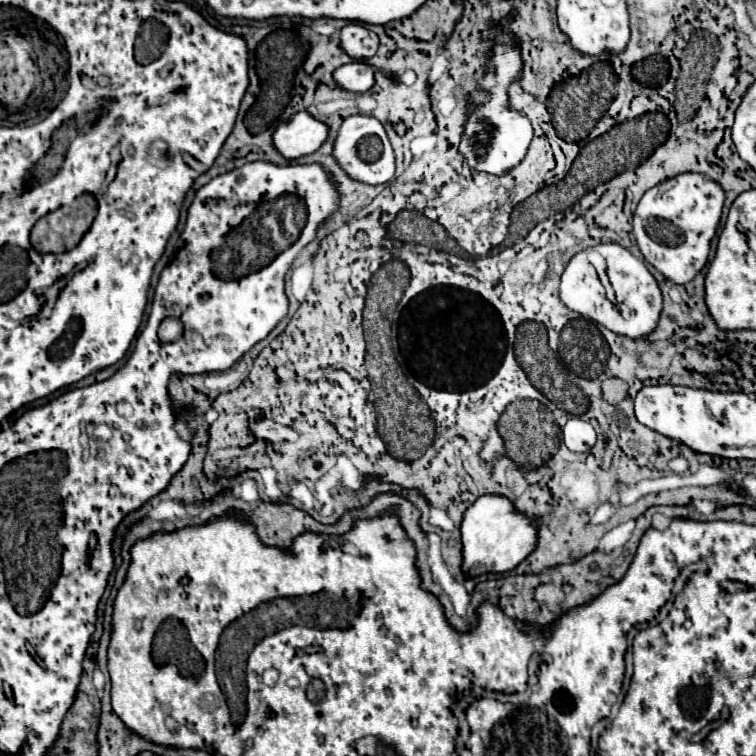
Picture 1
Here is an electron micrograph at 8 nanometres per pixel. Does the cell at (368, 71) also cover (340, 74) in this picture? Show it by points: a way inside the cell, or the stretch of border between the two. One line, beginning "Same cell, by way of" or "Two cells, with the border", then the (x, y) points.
Same cell, by way of (356, 81)

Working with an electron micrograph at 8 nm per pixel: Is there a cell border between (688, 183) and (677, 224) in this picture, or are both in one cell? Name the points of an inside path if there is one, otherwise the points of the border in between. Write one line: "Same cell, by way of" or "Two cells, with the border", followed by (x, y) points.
Same cell, by way of (683, 223)

